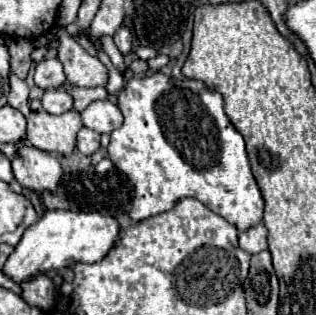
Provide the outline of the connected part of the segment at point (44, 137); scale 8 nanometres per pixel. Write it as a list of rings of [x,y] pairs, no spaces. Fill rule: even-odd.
[[[38,99],[30,101],[28,137],[26,137],[30,145],[46,153],[60,153],[68,157],[76,147],[76,133],[80,131],[80,127],[82,119],[76,111],[50,115],[42,109]]]

